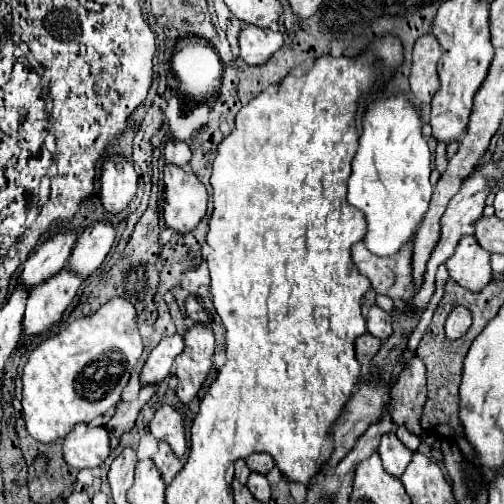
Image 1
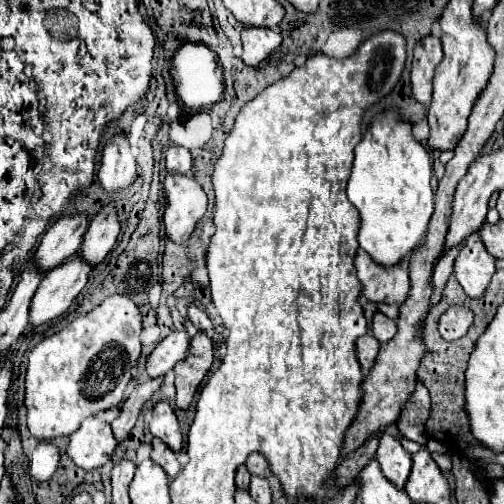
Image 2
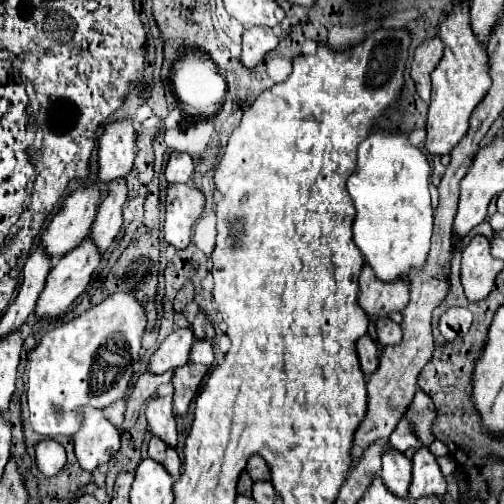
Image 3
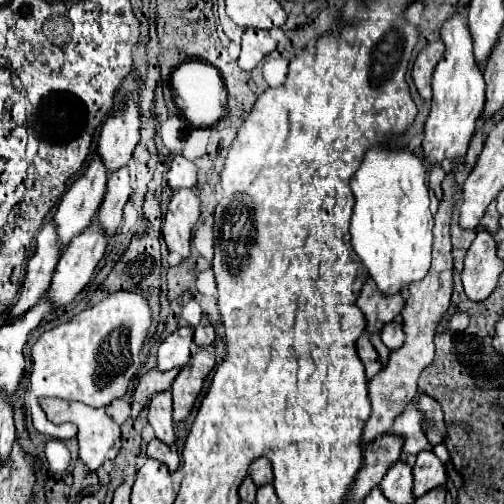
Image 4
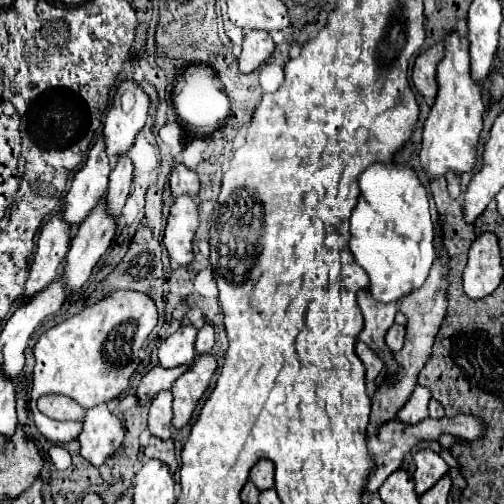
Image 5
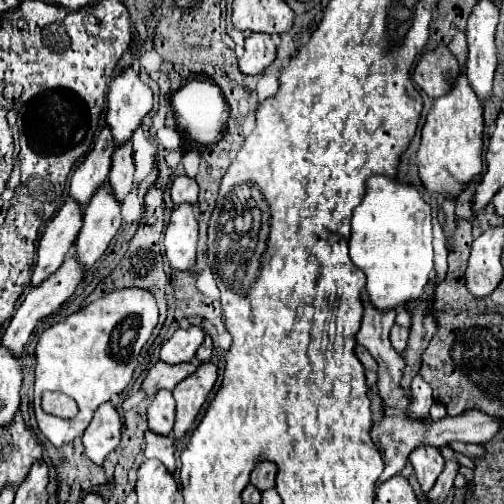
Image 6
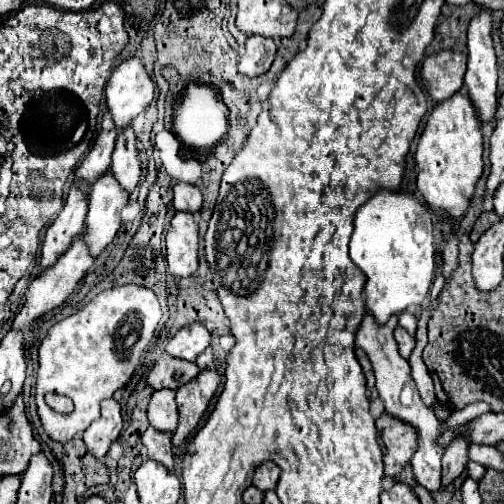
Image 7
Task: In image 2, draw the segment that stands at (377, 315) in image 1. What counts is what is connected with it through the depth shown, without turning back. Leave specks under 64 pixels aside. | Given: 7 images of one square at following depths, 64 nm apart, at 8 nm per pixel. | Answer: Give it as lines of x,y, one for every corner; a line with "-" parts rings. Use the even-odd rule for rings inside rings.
376,312
372,318
372,334
374,338
378,338
382,344
386,344
388,340
394,338
396,334
396,322
390,320
388,316
384,316
382,312

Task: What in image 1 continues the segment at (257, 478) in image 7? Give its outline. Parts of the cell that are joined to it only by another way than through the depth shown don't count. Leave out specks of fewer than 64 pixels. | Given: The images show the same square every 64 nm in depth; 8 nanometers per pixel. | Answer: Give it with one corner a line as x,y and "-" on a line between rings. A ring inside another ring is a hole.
260,452
260,454
250,454
250,456
246,458
246,464
248,464
248,468
250,468
252,472
260,472
260,474
268,474
268,472
274,468
272,456
270,456
270,454
264,454
264,452

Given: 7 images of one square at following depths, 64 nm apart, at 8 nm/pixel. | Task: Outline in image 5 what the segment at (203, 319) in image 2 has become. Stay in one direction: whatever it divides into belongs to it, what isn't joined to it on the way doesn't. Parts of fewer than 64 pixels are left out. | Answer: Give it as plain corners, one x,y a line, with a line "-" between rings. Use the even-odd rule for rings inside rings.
204,324
196,336
196,354
208,354
214,346
214,326

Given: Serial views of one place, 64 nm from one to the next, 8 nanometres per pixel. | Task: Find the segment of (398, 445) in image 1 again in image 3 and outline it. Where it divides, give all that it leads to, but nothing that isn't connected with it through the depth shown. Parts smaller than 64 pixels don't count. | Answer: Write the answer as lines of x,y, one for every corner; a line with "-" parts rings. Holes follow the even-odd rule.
388,448
388,452
382,454
382,470
380,478
388,486
388,490
398,492
398,496
406,496
408,484
410,484
410,474
412,472
412,462
398,452
396,448

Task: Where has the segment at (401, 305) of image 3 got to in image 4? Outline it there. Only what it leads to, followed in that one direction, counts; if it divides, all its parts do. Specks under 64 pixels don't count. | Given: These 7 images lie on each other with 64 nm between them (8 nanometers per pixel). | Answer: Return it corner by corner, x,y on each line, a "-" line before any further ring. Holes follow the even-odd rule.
368,276
364,286
362,286
362,292
356,300
358,308
364,312
366,316
366,334
380,334
380,328
386,324
386,322
392,322
396,314
400,314
400,310
404,308
404,296
402,292
396,292
392,296
384,296
374,280

